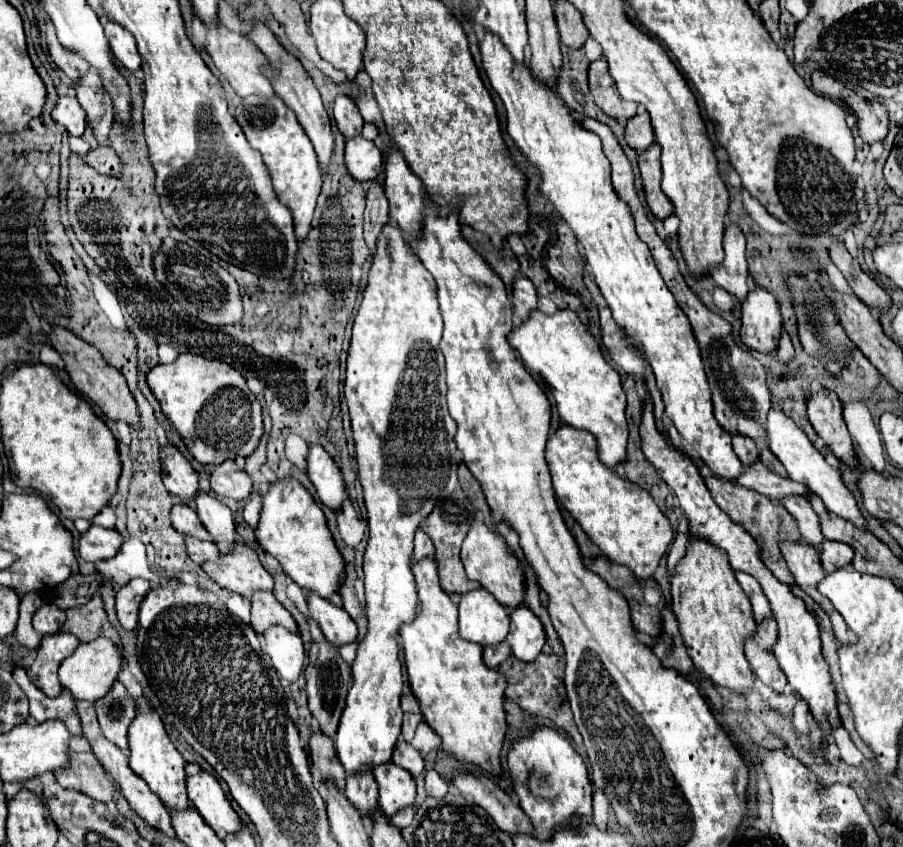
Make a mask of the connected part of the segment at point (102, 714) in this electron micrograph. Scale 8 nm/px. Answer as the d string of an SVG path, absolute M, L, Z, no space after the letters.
M116 683L106 697L94 703L94 707L106 739L110 739L116 747L120 747L122 753L128 755L126 731L136 715L136 701L130 699L130 693L122 683Z

